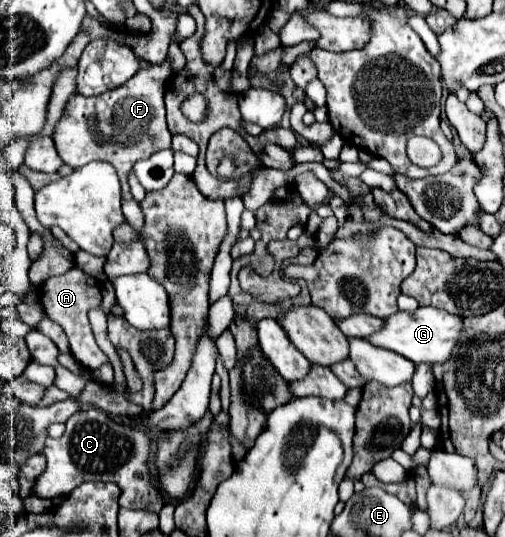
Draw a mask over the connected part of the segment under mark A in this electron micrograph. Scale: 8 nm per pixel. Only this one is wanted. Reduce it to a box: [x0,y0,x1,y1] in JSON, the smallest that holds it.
[41,267,111,369]

